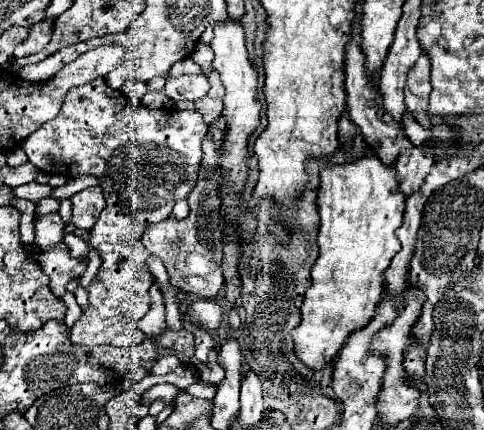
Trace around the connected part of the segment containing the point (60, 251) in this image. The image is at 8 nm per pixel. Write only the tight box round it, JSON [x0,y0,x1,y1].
[34,213,86,299]

